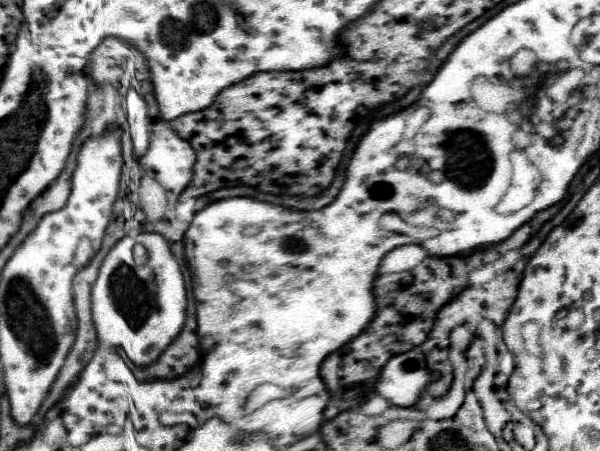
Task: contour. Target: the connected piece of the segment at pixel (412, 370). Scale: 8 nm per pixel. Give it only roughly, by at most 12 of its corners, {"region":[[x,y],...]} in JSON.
{"region":[[419,350],[393,356],[376,392],[413,406],[431,379]]}

